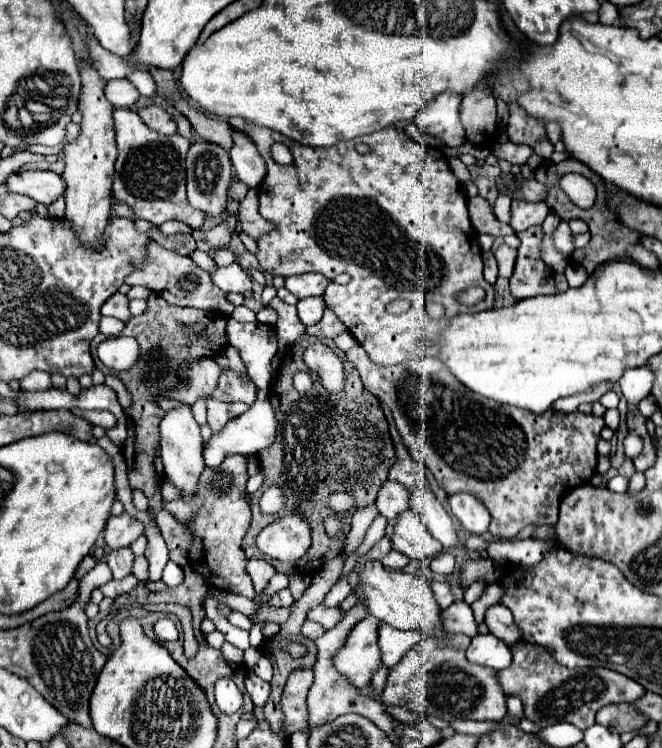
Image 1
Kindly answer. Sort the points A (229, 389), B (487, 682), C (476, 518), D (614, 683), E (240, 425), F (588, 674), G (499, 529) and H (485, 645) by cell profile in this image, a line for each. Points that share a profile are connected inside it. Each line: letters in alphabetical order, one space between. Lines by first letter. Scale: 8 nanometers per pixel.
A
B
C
D F
E
G
H

